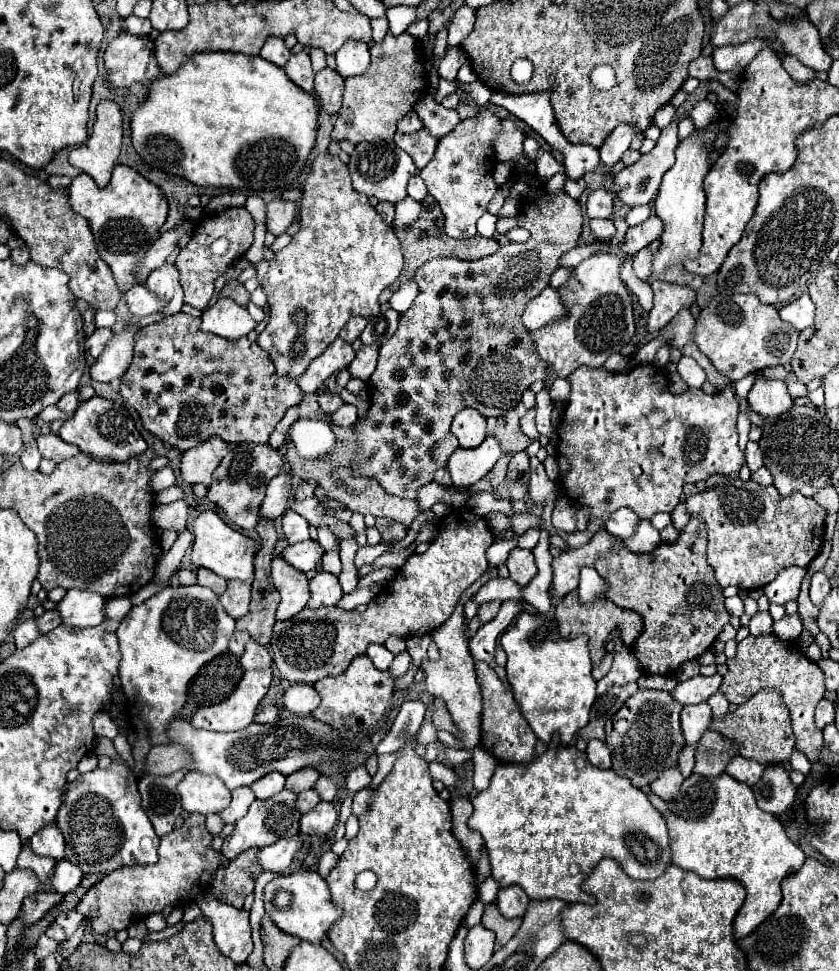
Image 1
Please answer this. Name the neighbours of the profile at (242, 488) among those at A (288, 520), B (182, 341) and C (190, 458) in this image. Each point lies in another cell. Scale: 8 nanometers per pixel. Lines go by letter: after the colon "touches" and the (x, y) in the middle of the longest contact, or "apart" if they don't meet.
A: apart
B: touches (252, 442)
C: touches (219, 464)

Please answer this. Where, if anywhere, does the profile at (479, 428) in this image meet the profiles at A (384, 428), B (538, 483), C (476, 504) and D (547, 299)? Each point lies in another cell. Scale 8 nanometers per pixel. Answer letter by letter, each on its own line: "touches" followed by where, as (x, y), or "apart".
A: touches (456, 414)
B: apart
C: apart
D: apart

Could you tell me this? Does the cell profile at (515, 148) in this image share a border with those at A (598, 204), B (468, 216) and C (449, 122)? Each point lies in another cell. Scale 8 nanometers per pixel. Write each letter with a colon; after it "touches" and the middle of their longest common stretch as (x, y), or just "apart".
A: apart
B: touches (492, 142)
C: apart

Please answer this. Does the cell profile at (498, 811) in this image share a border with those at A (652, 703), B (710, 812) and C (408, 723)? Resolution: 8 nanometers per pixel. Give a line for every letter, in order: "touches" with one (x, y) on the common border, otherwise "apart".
A: touches (625, 776)
B: touches (668, 837)
C: apart

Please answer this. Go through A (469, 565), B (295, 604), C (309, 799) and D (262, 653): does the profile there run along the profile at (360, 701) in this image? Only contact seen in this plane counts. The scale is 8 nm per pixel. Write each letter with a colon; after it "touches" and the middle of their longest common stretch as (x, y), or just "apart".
A: touches (341, 673)
B: apart
C: apart
D: apart

